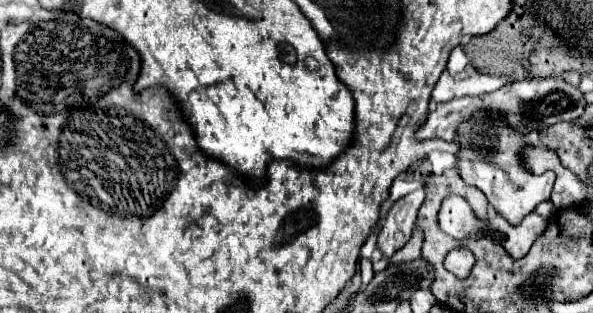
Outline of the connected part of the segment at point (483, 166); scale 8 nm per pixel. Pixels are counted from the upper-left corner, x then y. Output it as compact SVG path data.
M484 113L484 117L472 117L468 125L460 127L460 153L458 153L458 167L460 177L466 181L466 185L478 187L492 209L502 215L508 223L518 225L528 213L534 211L534 207L540 201L548 201L556 175L552 171L546 171L542 175L530 175L520 159L516 155L522 149L522 135L514 133L496 117L494 113Z

